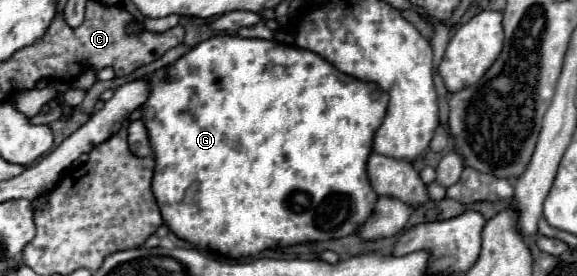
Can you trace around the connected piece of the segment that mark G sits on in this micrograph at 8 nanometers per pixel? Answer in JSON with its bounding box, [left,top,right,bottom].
[141,34,387,259]

